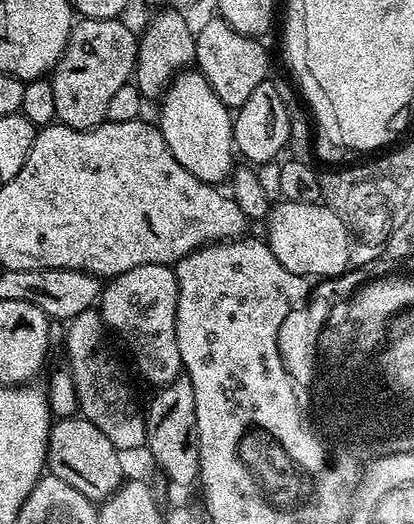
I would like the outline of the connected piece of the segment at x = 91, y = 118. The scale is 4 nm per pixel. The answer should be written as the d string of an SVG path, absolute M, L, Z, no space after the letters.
M77 18L66 49L50 72L56 119L79 131L91 131L106 120L106 108L117 89L133 78L136 70L137 32L119 19Z

